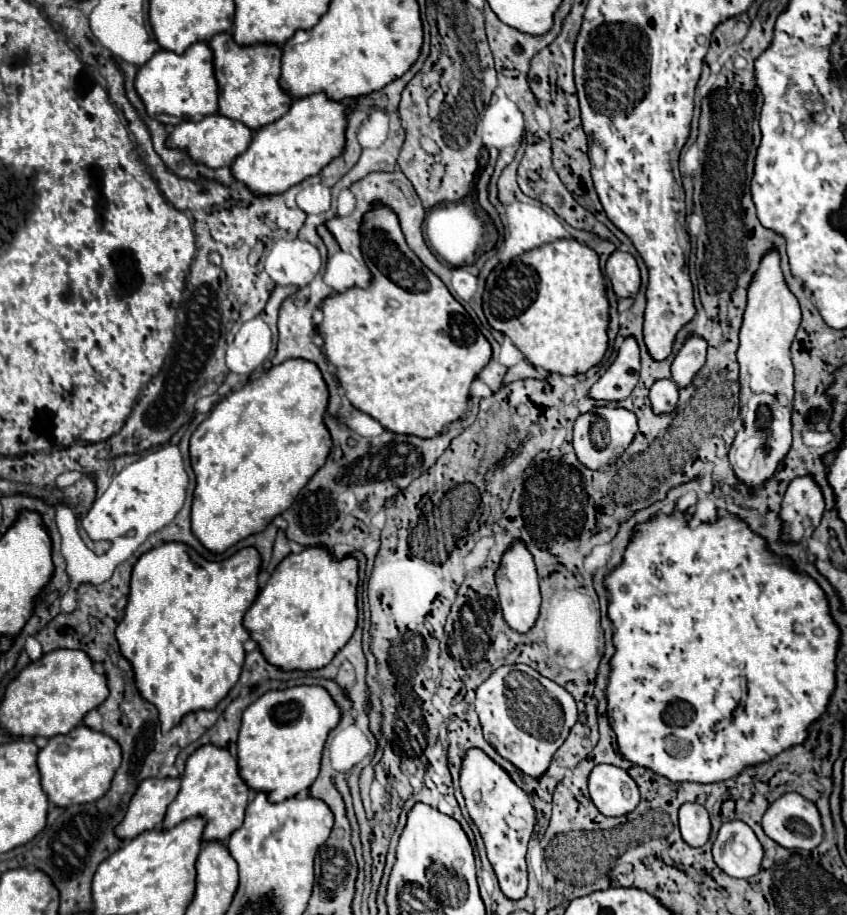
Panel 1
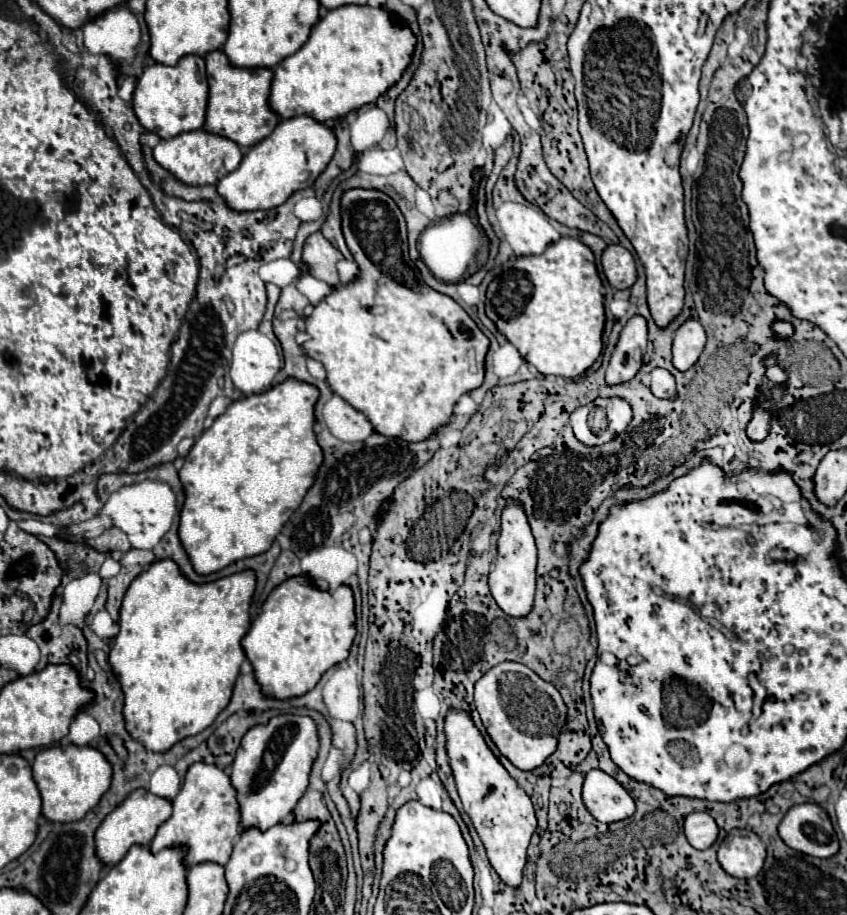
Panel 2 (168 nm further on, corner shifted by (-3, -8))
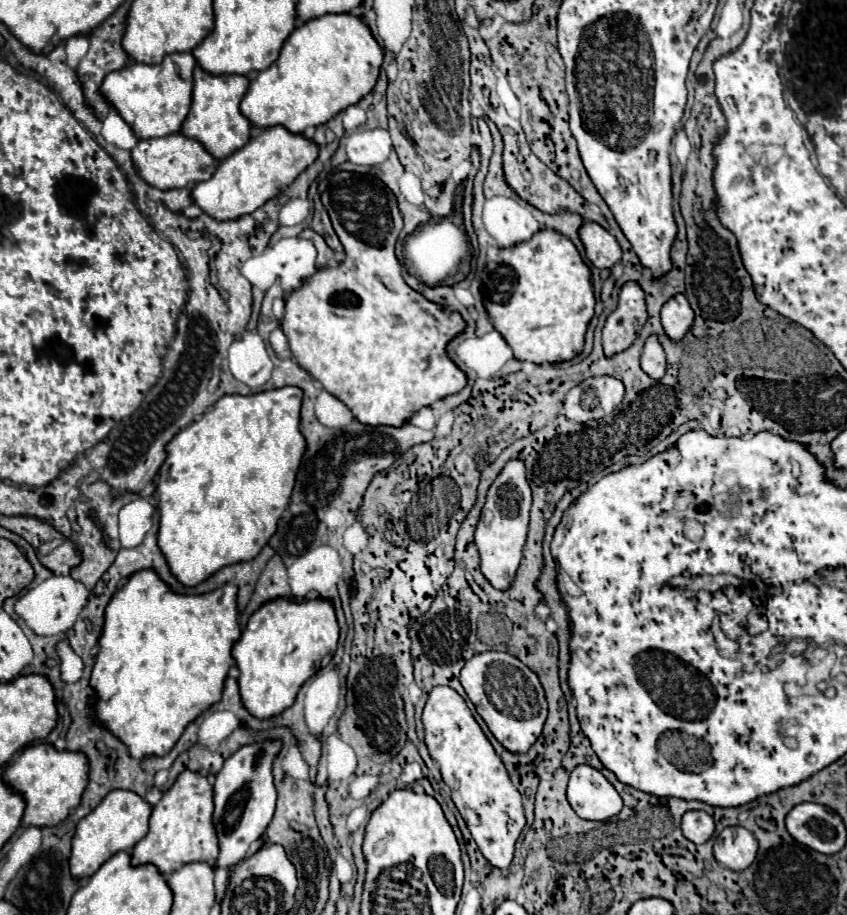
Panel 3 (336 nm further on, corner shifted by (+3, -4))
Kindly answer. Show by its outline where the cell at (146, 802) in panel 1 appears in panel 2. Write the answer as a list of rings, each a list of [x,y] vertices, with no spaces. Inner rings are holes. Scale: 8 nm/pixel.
[[[136,789],[134,793],[130,793],[130,797],[126,797],[126,801],[122,801],[122,805],[118,805],[118,809],[114,809],[114,813],[110,813],[110,817],[106,817],[106,821],[98,827],[96,833],[96,841],[98,841],[98,857],[102,857],[102,861],[106,861],[106,865],[114,865],[118,863],[132,845],[150,845],[158,827],[172,815],[172,803],[164,797],[158,797],[146,789]]]

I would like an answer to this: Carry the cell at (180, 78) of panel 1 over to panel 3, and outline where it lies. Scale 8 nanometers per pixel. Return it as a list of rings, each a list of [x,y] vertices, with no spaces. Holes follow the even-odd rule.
[[[172,53],[158,65],[130,63],[116,73],[108,73],[100,85],[100,95],[132,127],[138,139],[164,137],[178,133],[192,101],[192,71],[196,61],[192,53]]]

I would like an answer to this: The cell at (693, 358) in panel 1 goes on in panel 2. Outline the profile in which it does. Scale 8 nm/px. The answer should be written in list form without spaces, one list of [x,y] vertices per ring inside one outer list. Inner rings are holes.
[[[686,321],[674,335],[674,367],[688,371],[700,359],[706,345],[706,333],[698,321]]]

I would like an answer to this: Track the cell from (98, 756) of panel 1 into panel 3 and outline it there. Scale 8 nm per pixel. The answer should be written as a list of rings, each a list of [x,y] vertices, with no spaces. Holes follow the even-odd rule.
[[[46,743],[30,745],[12,765],[8,765],[8,769],[4,769],[2,779],[26,801],[22,815],[24,825],[52,827],[64,821],[64,817],[68,817],[68,813],[80,805],[80,793],[84,793],[84,785],[88,783],[88,761],[84,761],[82,753],[56,751]]]

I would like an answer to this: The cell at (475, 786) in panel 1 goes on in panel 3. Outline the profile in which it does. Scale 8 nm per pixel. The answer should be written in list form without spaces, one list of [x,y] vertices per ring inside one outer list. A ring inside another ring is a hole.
[[[432,687],[422,711],[422,723],[430,757],[438,763],[444,783],[452,789],[452,801],[464,817],[478,849],[492,865],[506,869],[512,863],[514,843],[524,829],[526,819],[522,797],[512,785],[504,763],[480,729],[466,701],[452,687]]]

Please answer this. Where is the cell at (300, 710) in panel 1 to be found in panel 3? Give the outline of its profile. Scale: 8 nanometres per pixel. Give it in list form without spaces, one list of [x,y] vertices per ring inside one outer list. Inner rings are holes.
[[[280,741],[244,745],[224,761],[224,767],[216,775],[212,819],[214,819],[214,827],[218,835],[220,853],[214,863],[214,869],[238,865],[248,855],[252,843],[264,835],[276,805],[272,761],[278,751],[280,751]]]

